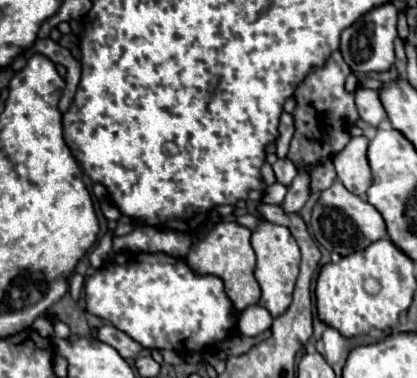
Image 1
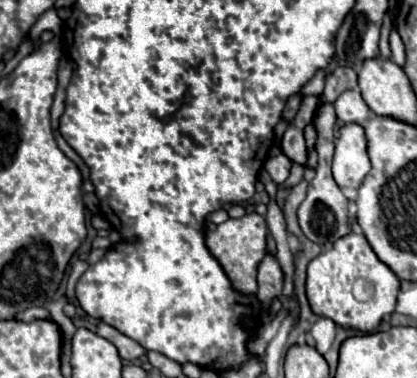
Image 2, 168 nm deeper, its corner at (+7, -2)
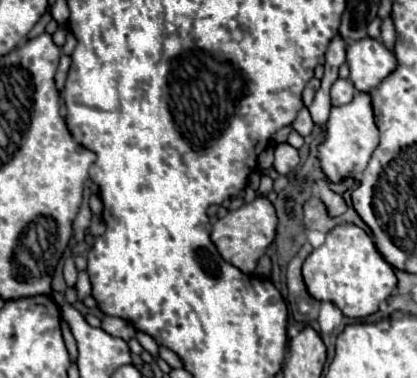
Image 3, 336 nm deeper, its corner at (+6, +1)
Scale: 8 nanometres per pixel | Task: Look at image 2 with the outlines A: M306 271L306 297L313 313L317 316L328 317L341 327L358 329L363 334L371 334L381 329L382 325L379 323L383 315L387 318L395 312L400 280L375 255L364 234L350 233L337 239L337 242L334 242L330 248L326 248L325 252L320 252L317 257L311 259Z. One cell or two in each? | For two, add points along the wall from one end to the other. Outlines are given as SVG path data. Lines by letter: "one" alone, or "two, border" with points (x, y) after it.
A: one

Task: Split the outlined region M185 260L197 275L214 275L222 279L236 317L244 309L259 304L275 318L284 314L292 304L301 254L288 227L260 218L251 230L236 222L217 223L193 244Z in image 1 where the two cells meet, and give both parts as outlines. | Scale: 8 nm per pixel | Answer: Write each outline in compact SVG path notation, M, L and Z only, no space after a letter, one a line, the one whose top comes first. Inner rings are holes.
M260 218L256 227L251 229L251 246L256 255L254 276L261 290L259 305L268 310L273 318L280 317L288 310L288 306L292 304L292 292L294 291L296 278L299 275L301 254L296 239L294 239L292 233L289 233L288 227L285 225L278 225L268 221L268 219Z
M236 222L217 223L194 243L185 256L186 264L197 275L214 275L222 279L226 296L232 303L233 314L259 304L261 290L254 276L256 255L251 246L251 230Z

